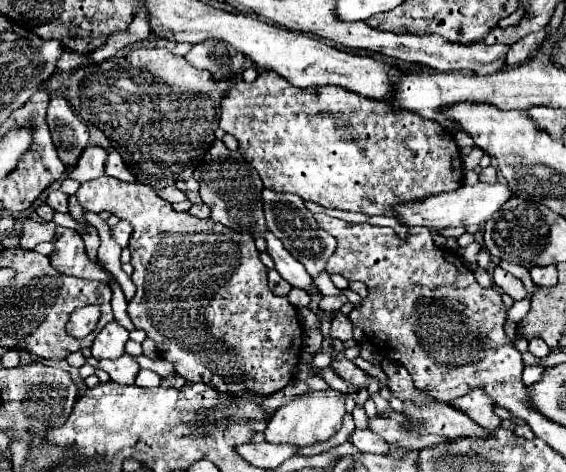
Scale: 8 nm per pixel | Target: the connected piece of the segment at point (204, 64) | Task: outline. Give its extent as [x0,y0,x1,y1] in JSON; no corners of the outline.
[186,42,246,80]

